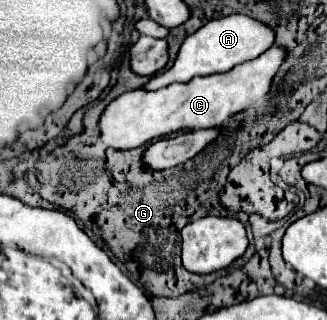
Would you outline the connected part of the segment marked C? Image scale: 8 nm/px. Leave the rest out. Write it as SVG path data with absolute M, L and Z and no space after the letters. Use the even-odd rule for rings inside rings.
M271 45L263 55L247 63L235 65L227 73L215 73L207 77L195 77L187 83L171 83L157 91L127 91L111 101L101 117L99 131L105 145L113 149L135 149L147 141L167 135L179 129L209 129L223 125L231 115L249 109L267 97L273 77L281 69L287 57L287 49L281 45Z

